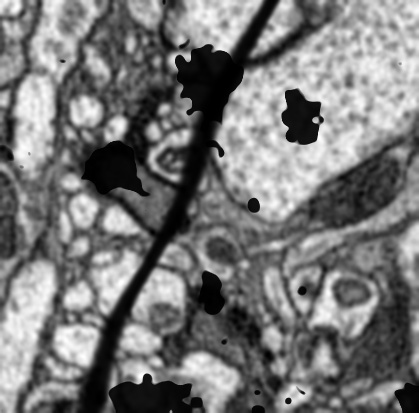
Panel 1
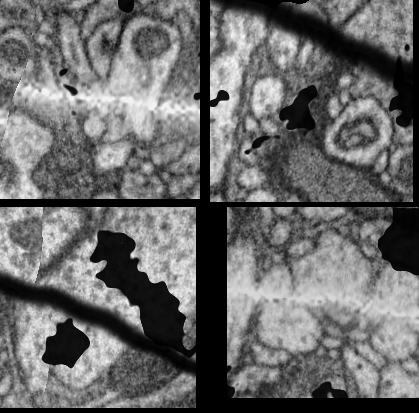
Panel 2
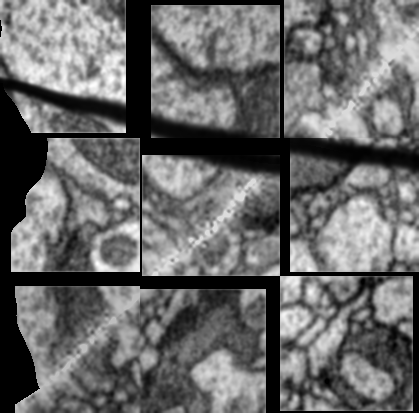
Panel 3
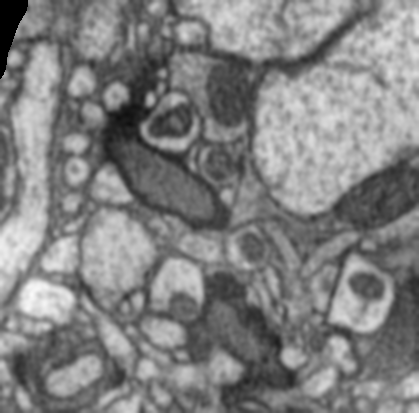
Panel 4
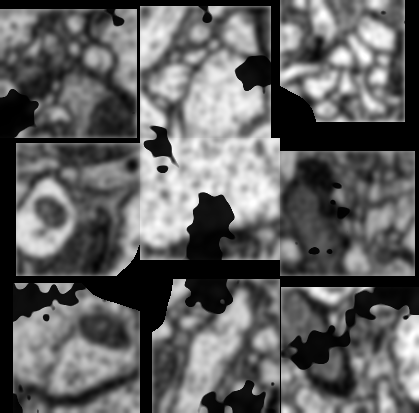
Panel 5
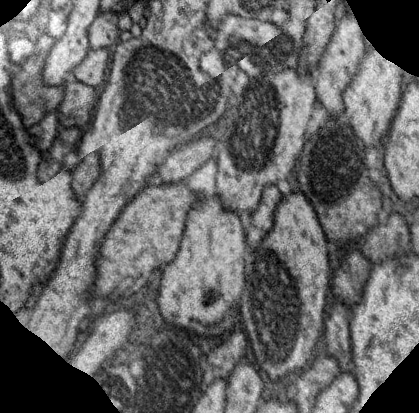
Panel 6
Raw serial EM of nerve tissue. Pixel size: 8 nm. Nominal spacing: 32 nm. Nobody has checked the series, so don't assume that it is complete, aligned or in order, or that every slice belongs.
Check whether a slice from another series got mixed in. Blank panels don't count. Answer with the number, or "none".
6

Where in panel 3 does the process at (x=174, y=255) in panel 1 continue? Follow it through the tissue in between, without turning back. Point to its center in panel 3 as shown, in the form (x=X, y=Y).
(x=262, y=253)

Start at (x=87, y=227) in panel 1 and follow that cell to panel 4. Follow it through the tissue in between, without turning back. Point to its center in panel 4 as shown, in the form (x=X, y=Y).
(x=78, y=171)

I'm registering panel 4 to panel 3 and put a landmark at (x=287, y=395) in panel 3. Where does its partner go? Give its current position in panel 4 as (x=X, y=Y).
(x=154, y=399)

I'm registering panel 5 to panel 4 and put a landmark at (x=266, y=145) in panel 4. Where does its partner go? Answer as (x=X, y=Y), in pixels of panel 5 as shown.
(x=411, y=330)

